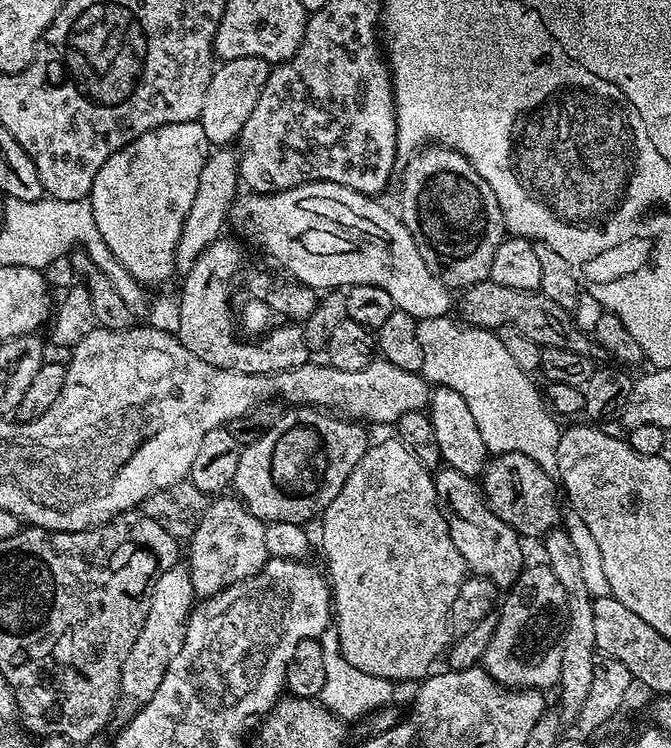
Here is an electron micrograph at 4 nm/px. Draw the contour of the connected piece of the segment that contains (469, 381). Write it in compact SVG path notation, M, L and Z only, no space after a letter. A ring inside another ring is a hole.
M448 322L417 323L418 342L424 347L422 373L433 385L453 388L466 398L466 406L470 406L470 414L478 422L489 453L526 454L542 470L555 473L562 428L556 425L557 417L550 411L541 389L539 392L532 385L533 377L504 353L504 347L494 342L489 329L444 323Z

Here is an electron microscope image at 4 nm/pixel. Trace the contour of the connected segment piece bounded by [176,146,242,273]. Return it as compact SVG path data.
M228 146L217 147L202 166L202 174L198 174L198 194L194 194L194 206L190 206L190 214L186 214L186 222L182 226L182 234L176 247L176 266L181 273L190 271L192 263L211 244L221 239L223 232L220 231L229 223L232 203L238 196L236 187L241 187L241 184L237 153Z

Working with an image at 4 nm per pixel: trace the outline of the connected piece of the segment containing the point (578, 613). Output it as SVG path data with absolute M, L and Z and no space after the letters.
M557 526L542 537L544 556L548 568L554 570L554 578L562 582L562 590L566 590L568 603L568 631L565 632L562 646L562 670L560 671L560 705L558 711L561 721L575 722L586 702L586 694L590 692L590 681L594 678L594 666L598 659L598 649L594 642L594 608L593 595L590 591L590 582L582 578L580 555L576 553L574 541L563 526Z

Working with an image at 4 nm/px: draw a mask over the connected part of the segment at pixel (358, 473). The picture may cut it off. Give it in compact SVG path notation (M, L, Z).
M399 439L384 440L381 444L373 443L367 454L354 466L350 478L346 478L346 486L326 506L320 524L320 540L324 543L324 556L328 559L327 579L330 581L330 599L334 609L334 626L340 635L342 654L350 666L358 666L362 674L374 674L378 678L386 678L393 682L399 680L416 680L420 682L429 675L432 663L445 655L450 643L450 621L448 615L454 606L454 598L458 598L458 586L462 586L466 575L466 565L462 554L458 554L458 546L454 546L454 538L450 538L450 530L446 526L446 518L440 504L436 500L436 481L433 473L414 458L414 454Z

